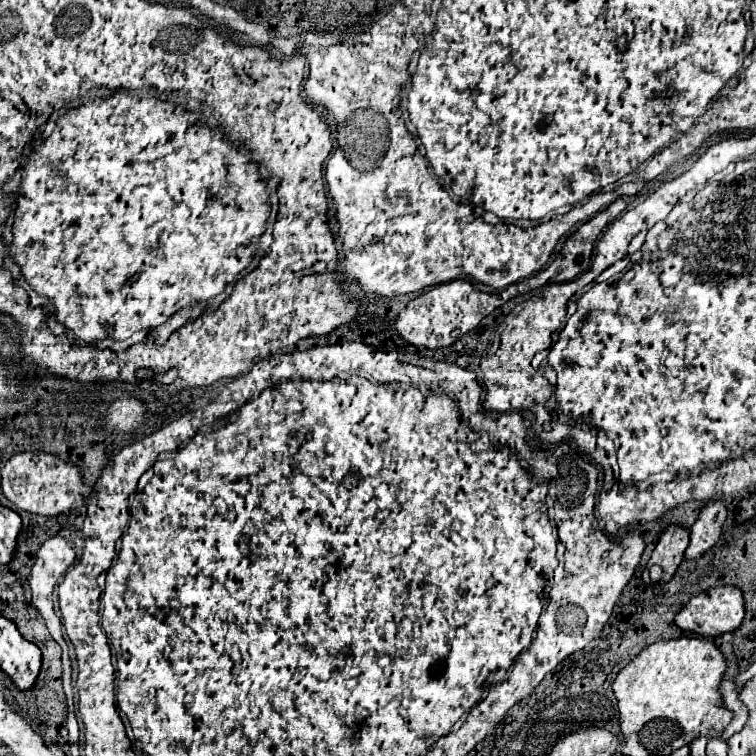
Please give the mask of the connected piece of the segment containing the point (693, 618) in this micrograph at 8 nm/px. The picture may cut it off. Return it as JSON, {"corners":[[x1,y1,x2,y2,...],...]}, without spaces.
{"corners":[[722,586,694,596,676,616,676,624,694,634,720,636,738,630,744,622,744,616,746,608,742,590]]}

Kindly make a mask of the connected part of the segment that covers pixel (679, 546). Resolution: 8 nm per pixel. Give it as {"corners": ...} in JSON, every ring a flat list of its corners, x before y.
{"corners":[[670,526,662,532,658,546,650,558,650,564,658,564,664,570,664,582,668,582,680,562,684,560,684,550,688,548,688,530,680,526]]}

